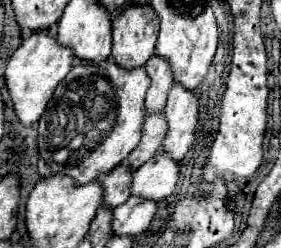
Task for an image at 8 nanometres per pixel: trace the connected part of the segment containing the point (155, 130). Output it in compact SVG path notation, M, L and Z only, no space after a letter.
M163 112L145 118L141 128L141 140L137 148L131 152L131 156L127 156L127 164L133 172L157 154L159 144L163 142L163 132L167 132L167 120L163 120Z

